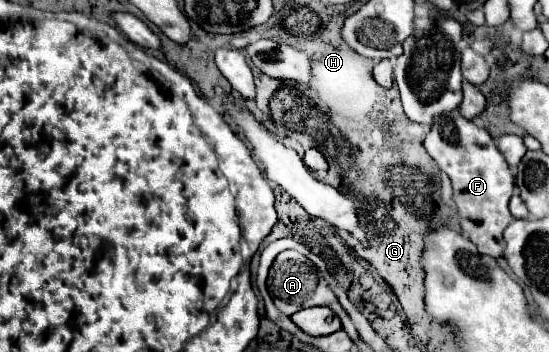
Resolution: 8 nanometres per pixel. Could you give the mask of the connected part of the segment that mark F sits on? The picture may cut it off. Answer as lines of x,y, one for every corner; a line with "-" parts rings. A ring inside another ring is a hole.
451,111
435,119
425,139
425,149
439,169
451,179
463,235
467,235
483,255
491,255
495,259
501,257
505,249
503,231
513,221
513,215
509,213
509,199
513,195
515,177
493,137
473,121
465,119
459,111

